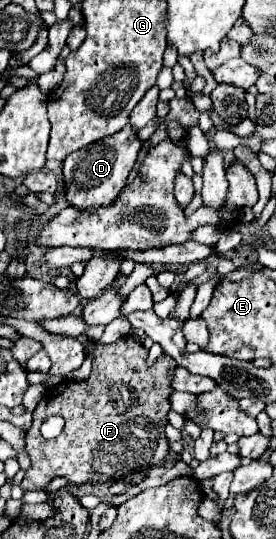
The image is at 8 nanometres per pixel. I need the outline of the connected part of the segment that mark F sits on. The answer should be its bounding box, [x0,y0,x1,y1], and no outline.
[21,335,177,491]

